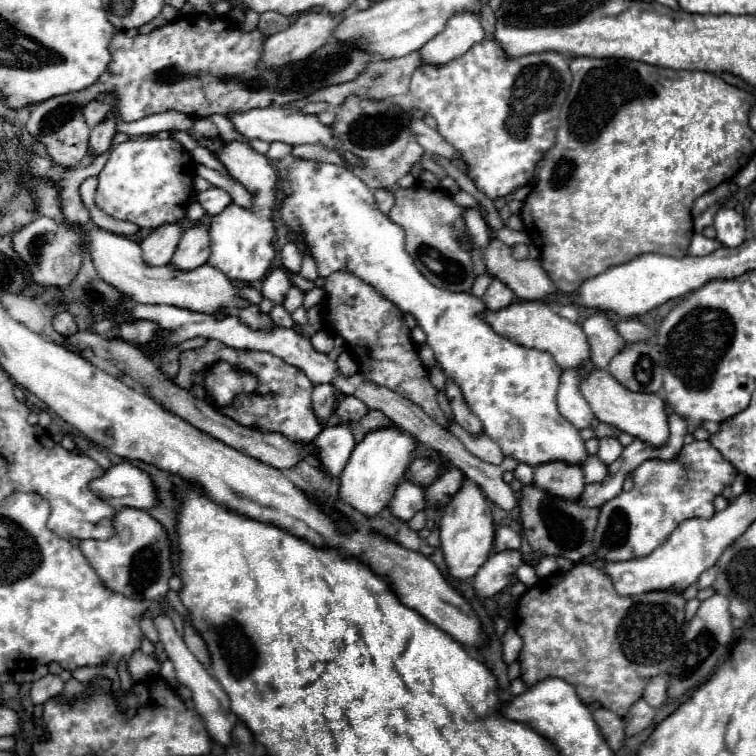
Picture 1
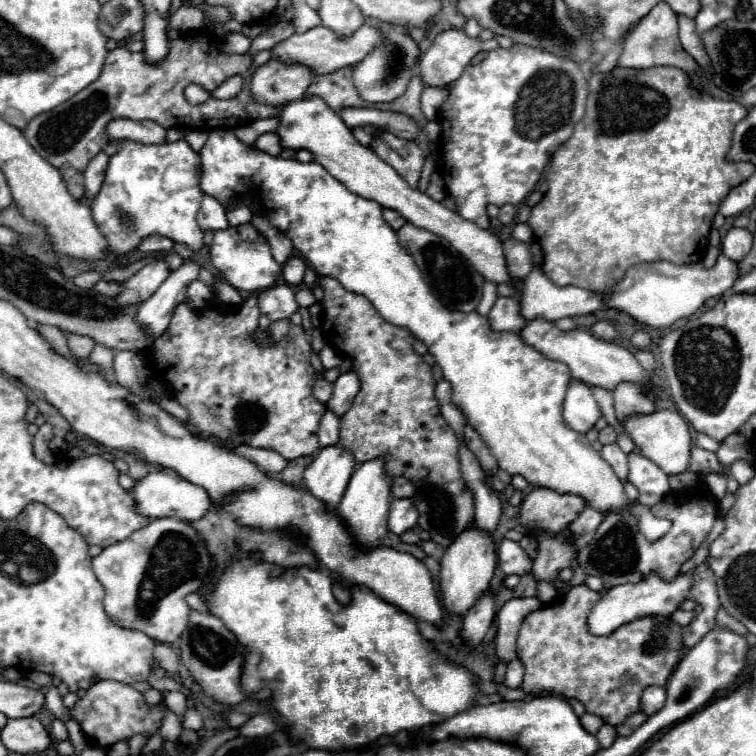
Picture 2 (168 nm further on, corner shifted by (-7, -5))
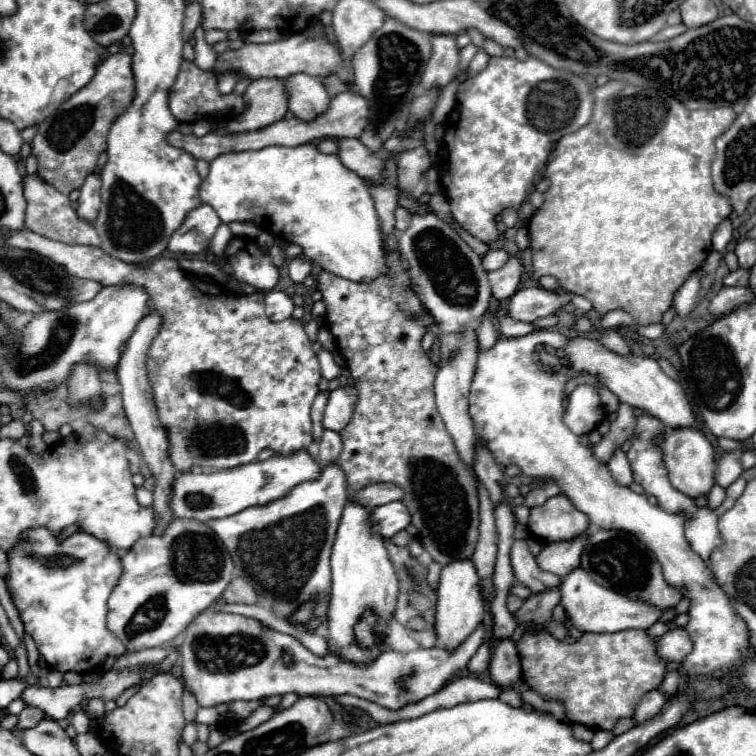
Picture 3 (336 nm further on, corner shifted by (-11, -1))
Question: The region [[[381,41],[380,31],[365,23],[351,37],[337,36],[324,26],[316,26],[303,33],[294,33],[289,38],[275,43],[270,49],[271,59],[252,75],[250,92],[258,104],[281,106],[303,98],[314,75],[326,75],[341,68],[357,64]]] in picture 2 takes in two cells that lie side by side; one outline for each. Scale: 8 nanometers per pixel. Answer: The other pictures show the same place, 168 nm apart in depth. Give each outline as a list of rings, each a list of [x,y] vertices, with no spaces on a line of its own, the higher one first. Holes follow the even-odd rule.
[[[365,23],[359,31],[351,37],[344,38],[337,36],[333,31],[328,31],[324,26],[316,26],[303,33],[294,33],[289,38],[275,43],[270,49],[271,59],[279,60],[279,63],[286,66],[293,64],[302,64],[303,67],[309,68],[312,75],[326,75],[337,72],[341,68],[352,67],[357,64],[372,48],[379,45],[381,41],[380,31]]]
[[[269,59],[252,75],[250,92],[258,104],[284,107],[286,104],[304,97],[307,87],[311,85],[312,77],[311,70],[303,67],[302,64],[286,66],[286,64],[279,63],[279,60]]]

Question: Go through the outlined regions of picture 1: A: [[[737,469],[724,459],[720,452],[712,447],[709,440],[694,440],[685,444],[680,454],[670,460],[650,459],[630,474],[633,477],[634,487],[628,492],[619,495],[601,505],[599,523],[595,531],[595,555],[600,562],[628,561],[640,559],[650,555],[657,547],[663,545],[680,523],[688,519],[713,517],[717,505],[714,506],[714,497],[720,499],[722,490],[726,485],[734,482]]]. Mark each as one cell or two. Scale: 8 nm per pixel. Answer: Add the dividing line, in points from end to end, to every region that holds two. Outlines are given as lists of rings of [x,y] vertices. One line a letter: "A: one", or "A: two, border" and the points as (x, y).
A: one

